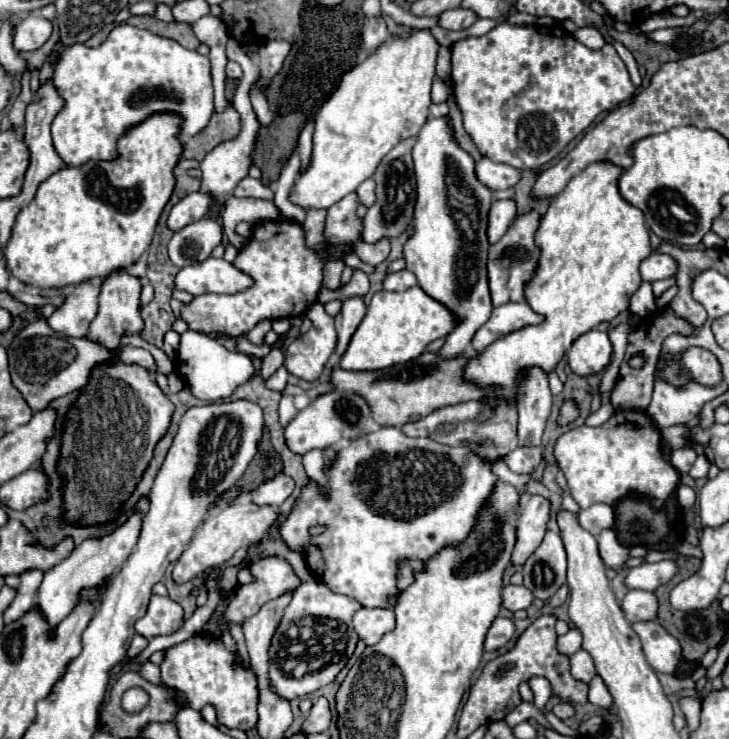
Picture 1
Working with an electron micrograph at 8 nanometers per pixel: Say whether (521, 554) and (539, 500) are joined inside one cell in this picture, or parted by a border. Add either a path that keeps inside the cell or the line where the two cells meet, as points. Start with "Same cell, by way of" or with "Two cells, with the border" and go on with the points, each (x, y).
Same cell, by way of (531, 511)

